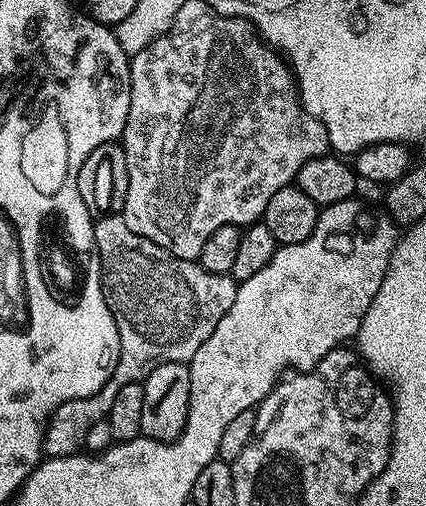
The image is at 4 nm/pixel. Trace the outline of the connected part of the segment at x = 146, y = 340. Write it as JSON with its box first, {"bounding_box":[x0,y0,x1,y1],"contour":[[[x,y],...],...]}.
{"bounding_box":[42,214,236,458],"contour":[[[121,214],[99,217],[94,223],[94,239],[102,269],[102,291],[120,331],[120,357],[114,375],[99,394],[60,404],[50,415],[42,436],[46,458],[63,458],[79,453],[88,432],[100,421],[116,400],[116,392],[129,382],[142,382],[160,364],[189,363],[192,356],[216,332],[224,312],[232,308],[236,283],[229,274],[208,272],[197,261],[177,258],[152,240],[142,238],[123,220]]]}

